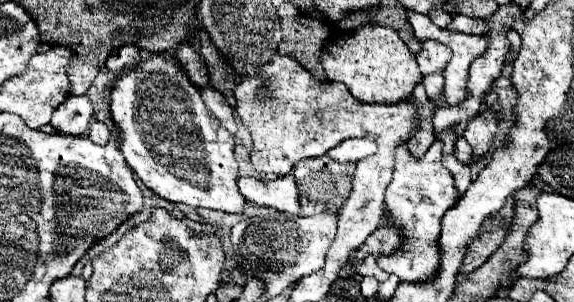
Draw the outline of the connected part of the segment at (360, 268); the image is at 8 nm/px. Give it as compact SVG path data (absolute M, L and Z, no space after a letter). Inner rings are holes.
M351 252L349 260L343 264L343 268L345 268L349 274L353 274L353 276L375 276L375 278L379 280L379 284L385 282L389 274L385 272L385 270L377 268L377 262L375 262L373 256L365 256L363 262L355 264L355 262L353 262L353 254L355 254L355 252Z

